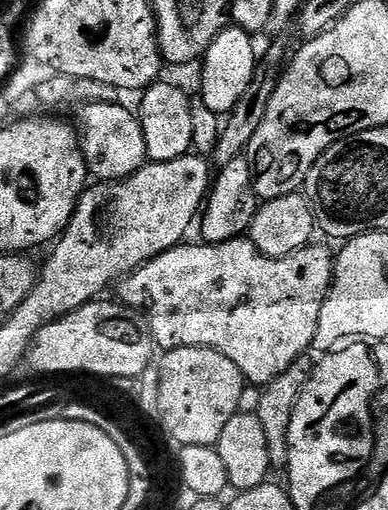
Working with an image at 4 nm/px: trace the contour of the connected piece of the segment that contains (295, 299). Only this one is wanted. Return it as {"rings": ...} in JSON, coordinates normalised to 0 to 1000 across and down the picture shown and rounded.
{"rings":[[[639,467],[590,471],[575,478],[472,475],[423,498],[361,520],[348,533],[317,541],[302,559],[302,586],[348,612],[371,616],[387,657],[410,684],[441,690],[456,682],[544,682],[588,702],[619,725],[624,743],[647,755],[696,753],[753,710],[809,682],[825,608],[861,555],[861,512],[840,486],[791,482],[732,506],[691,506],[660,490]]]}

